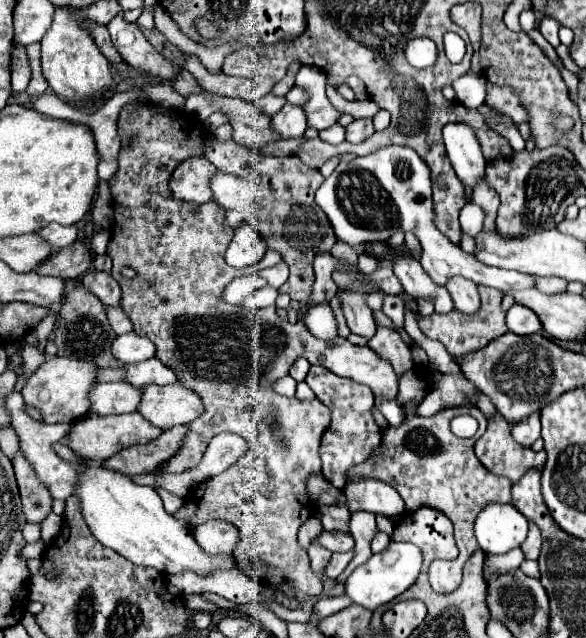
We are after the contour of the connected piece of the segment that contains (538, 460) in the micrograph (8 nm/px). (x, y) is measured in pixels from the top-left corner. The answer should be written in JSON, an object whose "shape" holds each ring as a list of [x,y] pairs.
{"shape":[[[496,411],[488,421],[486,433],[476,441],[476,457],[494,475],[506,477],[516,483],[530,469],[542,469],[546,463],[546,453],[534,453],[530,447],[518,445],[510,435],[510,425],[500,419]]]}

